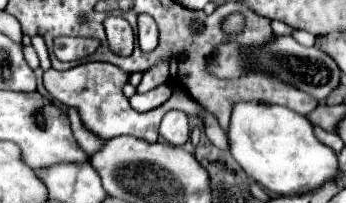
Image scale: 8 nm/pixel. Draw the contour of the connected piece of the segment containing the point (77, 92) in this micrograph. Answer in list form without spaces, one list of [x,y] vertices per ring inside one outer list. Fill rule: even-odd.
[[[82,63],[68,71],[56,71],[56,69],[44,71],[46,91],[54,99],[58,99],[62,105],[76,109],[84,127],[100,139],[132,135],[132,137],[154,143],[158,139],[158,125],[170,109],[182,109],[184,113],[190,113],[190,115],[198,115],[198,111],[200,111],[200,107],[190,97],[186,97],[182,93],[174,93],[164,105],[156,107],[154,111],[138,113],[130,107],[128,99],[122,93],[122,87],[126,81],[128,81],[128,75],[124,75],[122,71],[118,71],[118,67],[112,67],[110,63]]]

